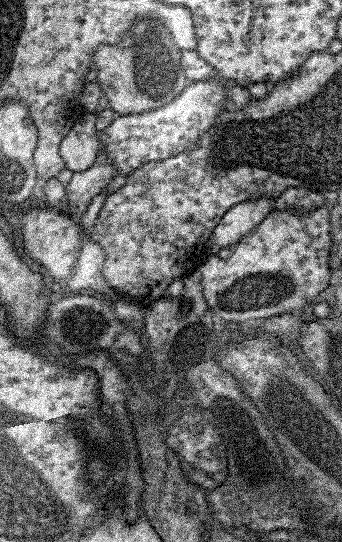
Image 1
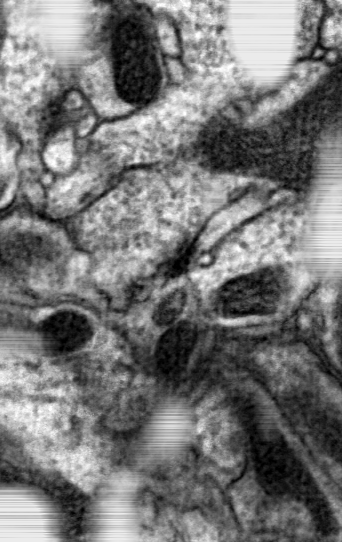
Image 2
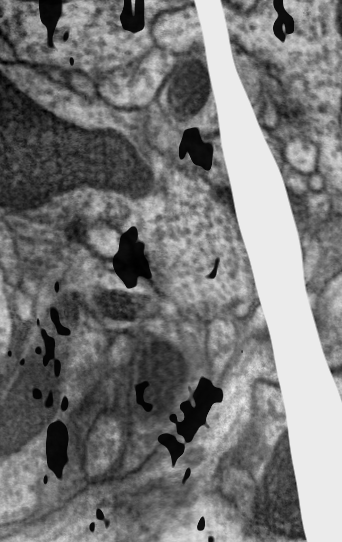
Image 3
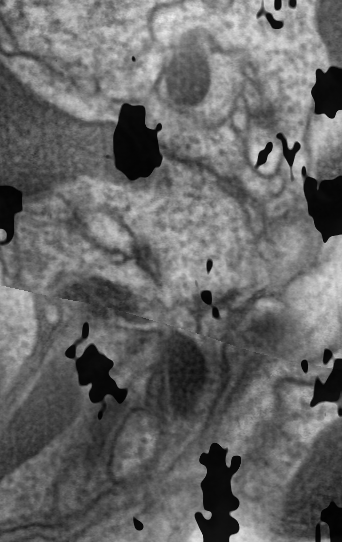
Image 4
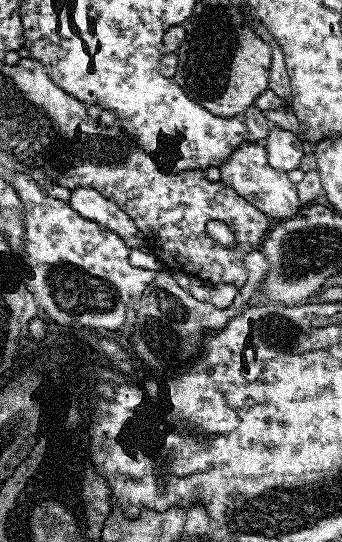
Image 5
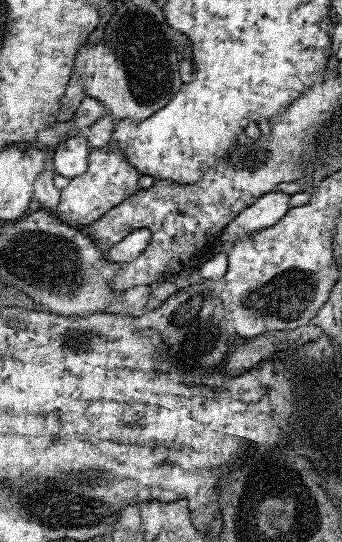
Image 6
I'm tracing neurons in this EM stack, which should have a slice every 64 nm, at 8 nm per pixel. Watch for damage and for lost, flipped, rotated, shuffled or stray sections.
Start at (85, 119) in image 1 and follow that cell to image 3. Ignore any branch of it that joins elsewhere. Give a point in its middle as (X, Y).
(301, 154)

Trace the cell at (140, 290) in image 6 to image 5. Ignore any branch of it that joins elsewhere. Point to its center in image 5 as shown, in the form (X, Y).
(222, 295)

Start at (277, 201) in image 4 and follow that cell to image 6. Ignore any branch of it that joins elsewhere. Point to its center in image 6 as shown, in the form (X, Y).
(44, 190)

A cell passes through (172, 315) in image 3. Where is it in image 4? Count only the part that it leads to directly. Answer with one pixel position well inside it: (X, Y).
(165, 295)

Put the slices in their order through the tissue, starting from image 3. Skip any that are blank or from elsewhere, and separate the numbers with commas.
3, 4, 1, 2, 5, 6

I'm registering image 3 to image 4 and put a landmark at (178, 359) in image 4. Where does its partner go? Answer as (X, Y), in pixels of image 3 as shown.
(150, 359)

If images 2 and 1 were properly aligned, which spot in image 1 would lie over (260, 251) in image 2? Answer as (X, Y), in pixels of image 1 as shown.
(277, 245)

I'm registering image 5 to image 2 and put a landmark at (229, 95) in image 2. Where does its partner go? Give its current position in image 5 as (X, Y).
(112, 95)

